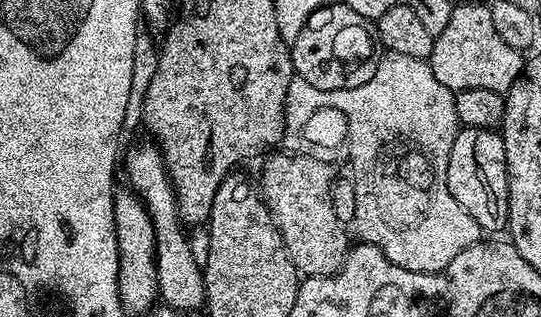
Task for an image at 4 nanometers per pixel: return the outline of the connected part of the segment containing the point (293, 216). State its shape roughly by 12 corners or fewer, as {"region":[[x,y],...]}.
{"region":[[270,153],[259,189],[298,275],[336,274],[351,249],[330,171]]}

